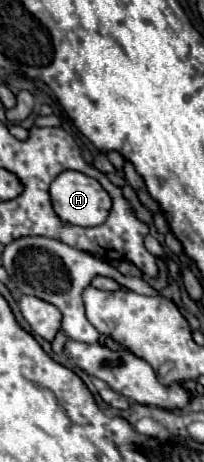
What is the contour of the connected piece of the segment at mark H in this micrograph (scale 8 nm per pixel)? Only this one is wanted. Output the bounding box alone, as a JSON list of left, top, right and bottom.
[51,170,111,226]

